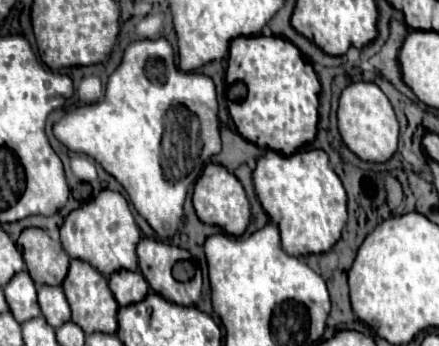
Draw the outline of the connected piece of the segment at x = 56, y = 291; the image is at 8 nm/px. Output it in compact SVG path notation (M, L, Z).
M40 285L38 287L38 305L44 315L44 319L56 329L62 323L70 321L70 305L64 297L62 287L50 287L50 285Z

